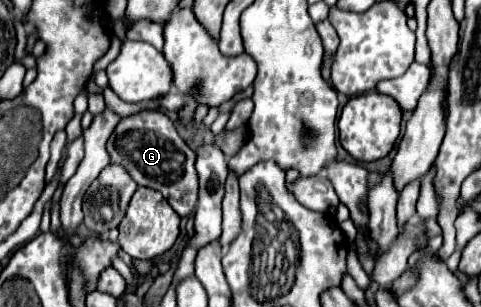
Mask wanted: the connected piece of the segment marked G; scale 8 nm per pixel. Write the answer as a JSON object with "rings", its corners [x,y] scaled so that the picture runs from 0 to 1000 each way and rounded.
{"rings":[[[301,358],[281,378],[256,384],[239,410],[222,463],[222,495],[231,508],[231,528],[260,541],[289,606],[331,619],[376,710],[397,704],[410,664],[405,495],[385,469],[385,456],[368,436],[360,397],[339,365]]]}

